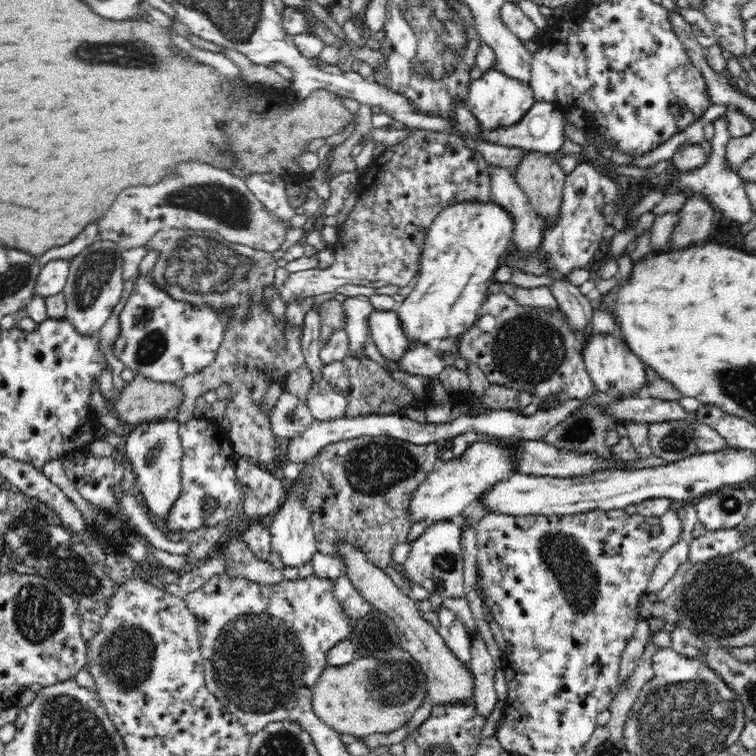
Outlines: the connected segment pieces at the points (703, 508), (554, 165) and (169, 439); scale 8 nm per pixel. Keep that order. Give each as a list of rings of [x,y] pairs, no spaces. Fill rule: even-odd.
[[[727,485],[725,488],[703,496],[696,505],[697,517],[706,530],[736,528],[744,522],[750,504],[743,490]]]
[[[526,151],[517,164],[515,179],[541,218],[553,221],[561,203],[565,176],[556,154]]]
[[[159,420],[156,422],[147,422],[134,426],[127,430],[125,435],[125,451],[126,458],[129,460],[133,474],[135,475],[136,484],[142,491],[145,506],[149,510],[151,516],[157,523],[162,523],[174,503],[180,497],[181,488],[181,460],[182,445],[179,437],[180,424],[175,421]],[[159,447],[159,453],[155,454],[153,463],[146,465],[145,456]]]

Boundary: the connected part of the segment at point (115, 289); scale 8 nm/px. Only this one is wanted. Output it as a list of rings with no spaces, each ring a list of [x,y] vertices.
[[[96,240],[70,260],[70,270],[63,295],[66,301],[64,318],[84,335],[96,335],[112,316],[114,307],[122,298],[122,258],[111,241]]]

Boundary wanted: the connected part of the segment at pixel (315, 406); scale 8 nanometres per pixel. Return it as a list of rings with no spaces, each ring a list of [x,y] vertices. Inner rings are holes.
[[[324,384],[312,388],[306,403],[314,421],[342,419],[349,406],[346,397]]]

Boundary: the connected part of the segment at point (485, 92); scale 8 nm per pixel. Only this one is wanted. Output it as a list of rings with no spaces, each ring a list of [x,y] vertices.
[[[494,64],[478,79],[471,80],[464,103],[479,124],[489,129],[518,122],[534,101],[534,91],[529,83],[505,75]]]

